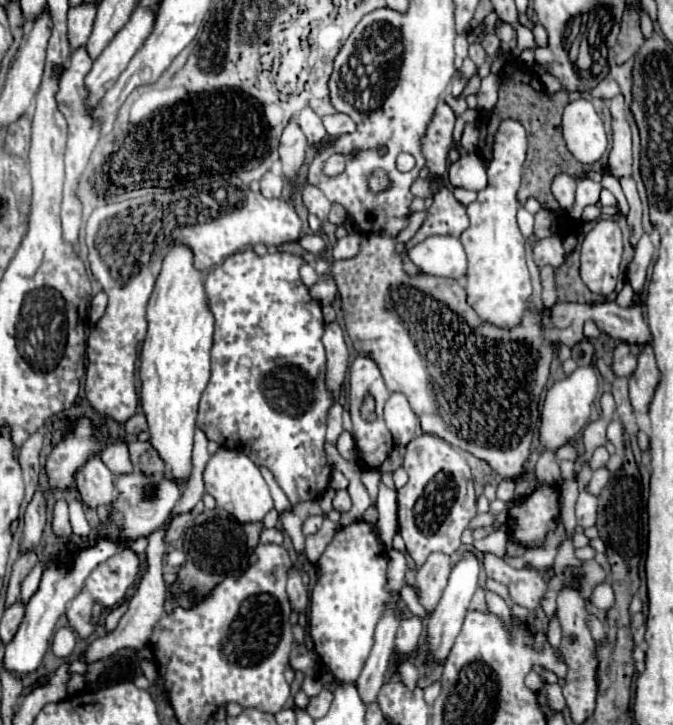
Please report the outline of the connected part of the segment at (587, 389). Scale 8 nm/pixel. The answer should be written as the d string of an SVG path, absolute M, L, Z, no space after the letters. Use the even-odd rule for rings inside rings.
M584 366L584 368L576 368L576 372L572 372L568 378L556 382L544 400L544 408L542 408L542 418L540 418L540 448L538 454L542 454L542 450L550 450L556 452L562 446L566 446L570 440L574 440L578 436L578 432L584 430L588 416L590 416L590 404L594 402L594 396L598 392L598 378L592 366Z

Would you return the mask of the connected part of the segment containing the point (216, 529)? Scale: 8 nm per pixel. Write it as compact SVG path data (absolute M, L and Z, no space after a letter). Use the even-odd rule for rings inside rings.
M222 508L206 510L194 518L194 524L186 530L184 538L184 552L186 564L180 568L176 582L170 586L170 596L164 602L164 610L170 614L174 608L192 608L202 602L226 576L240 574L248 566L248 556L260 542L262 524L240 524L232 514ZM218 572L218 576L214 574Z

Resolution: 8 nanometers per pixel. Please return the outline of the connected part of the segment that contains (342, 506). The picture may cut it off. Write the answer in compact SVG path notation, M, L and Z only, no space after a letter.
M338 490L336 496L334 496L334 510L338 510L338 512L348 512L350 506L352 506L352 500L350 500L348 490Z

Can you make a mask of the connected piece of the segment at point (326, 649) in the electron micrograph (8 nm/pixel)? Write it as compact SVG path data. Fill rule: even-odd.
M364 520L352 522L352 524L344 526L342 530L338 530L334 534L332 542L326 546L324 554L320 556L320 560L316 562L318 582L310 596L310 602L312 602L310 622L308 622L310 638L314 642L314 652L318 654L318 660L322 662L324 670L330 672L338 682L354 684L358 674L362 672L362 666L368 660L372 646L374 646L376 624L384 616L386 604L392 602L392 592L386 588L386 584L388 584L386 568L388 568L388 556L378 542L374 526Z

